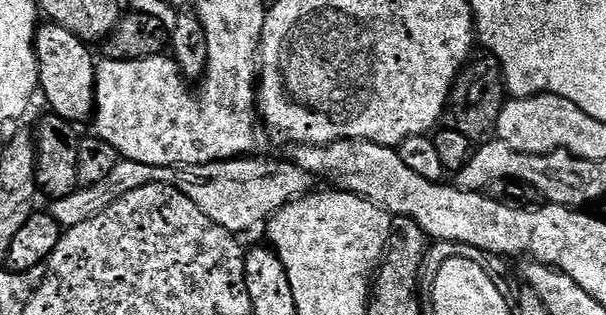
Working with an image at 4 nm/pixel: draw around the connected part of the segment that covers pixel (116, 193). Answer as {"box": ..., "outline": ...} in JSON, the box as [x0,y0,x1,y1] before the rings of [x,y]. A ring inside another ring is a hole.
{"box":[52,155,316,235],"outline":[[[247,155],[236,157],[232,161],[213,161],[207,165],[187,165],[165,169],[152,167],[144,163],[136,163],[125,159],[119,160],[112,175],[104,179],[104,183],[96,183],[79,187],[75,193],[64,199],[53,202],[52,212],[56,220],[66,229],[76,227],[80,223],[88,223],[100,211],[108,208],[113,201],[128,195],[128,191],[136,191],[145,185],[175,185],[212,223],[224,227],[224,231],[235,235],[243,235],[249,229],[265,226],[275,213],[279,213],[285,205],[298,201],[315,188],[316,181],[311,174],[305,173],[293,160],[269,161],[263,155]]]}

